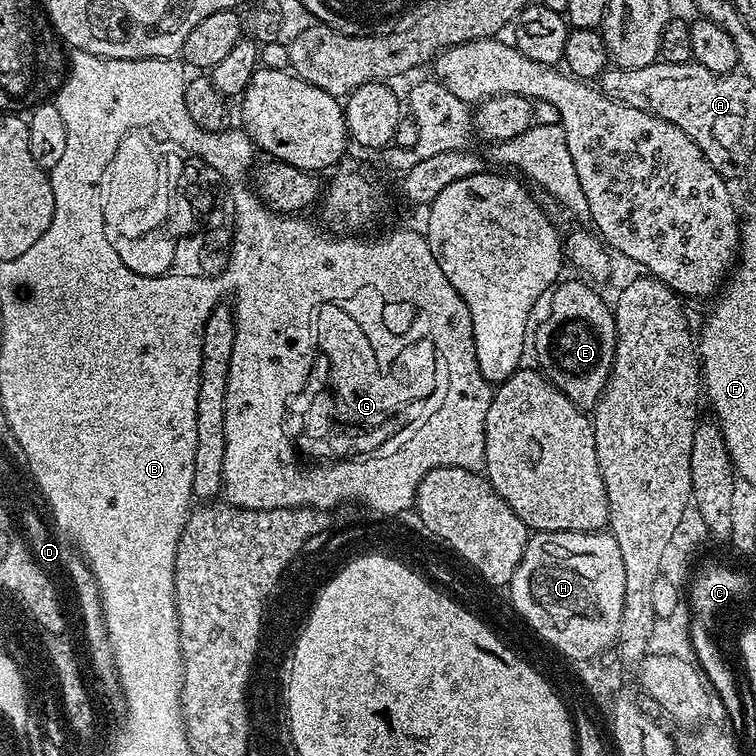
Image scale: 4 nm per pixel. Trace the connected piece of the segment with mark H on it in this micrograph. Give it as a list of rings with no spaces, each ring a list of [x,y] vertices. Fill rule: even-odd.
[[[602,530],[535,531],[534,534],[536,540],[530,544],[524,556],[524,566],[514,578],[514,600],[524,616],[540,630],[540,634],[544,634],[560,650],[572,656],[588,656],[622,630],[622,612],[628,595],[625,592],[626,572],[618,542],[610,533]]]

